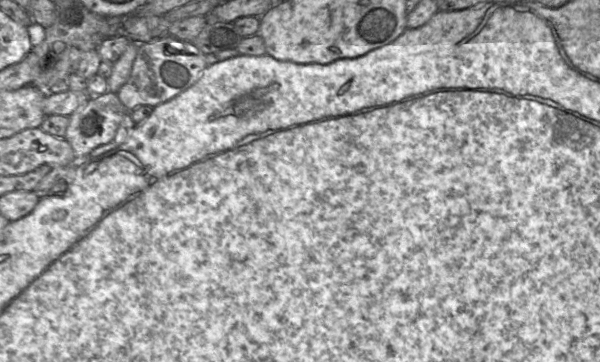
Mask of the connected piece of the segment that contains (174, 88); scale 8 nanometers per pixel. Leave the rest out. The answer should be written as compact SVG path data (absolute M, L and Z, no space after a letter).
M164 36L138 44L131 75L116 94L129 112L140 106L156 107L191 87L207 66L205 54L191 42Z

